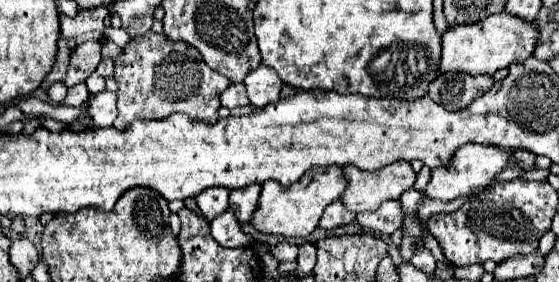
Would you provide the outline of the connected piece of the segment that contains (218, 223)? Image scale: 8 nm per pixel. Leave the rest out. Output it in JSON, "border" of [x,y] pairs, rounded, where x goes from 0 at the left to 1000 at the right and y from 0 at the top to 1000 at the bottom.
{"border":[[[408,741],[394,770],[379,777],[376,812],[379,812],[379,840],[401,876],[436,876],[436,869],[447,869],[454,855],[447,826],[436,826],[426,777],[419,777],[415,741]]]}

